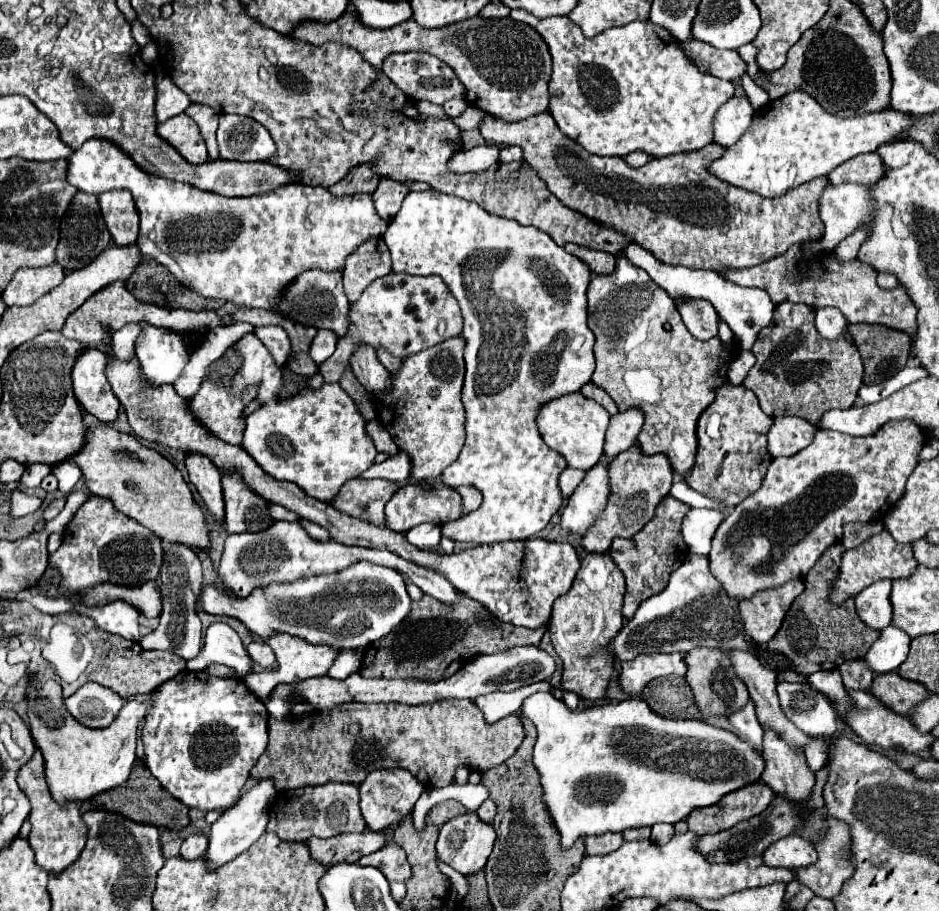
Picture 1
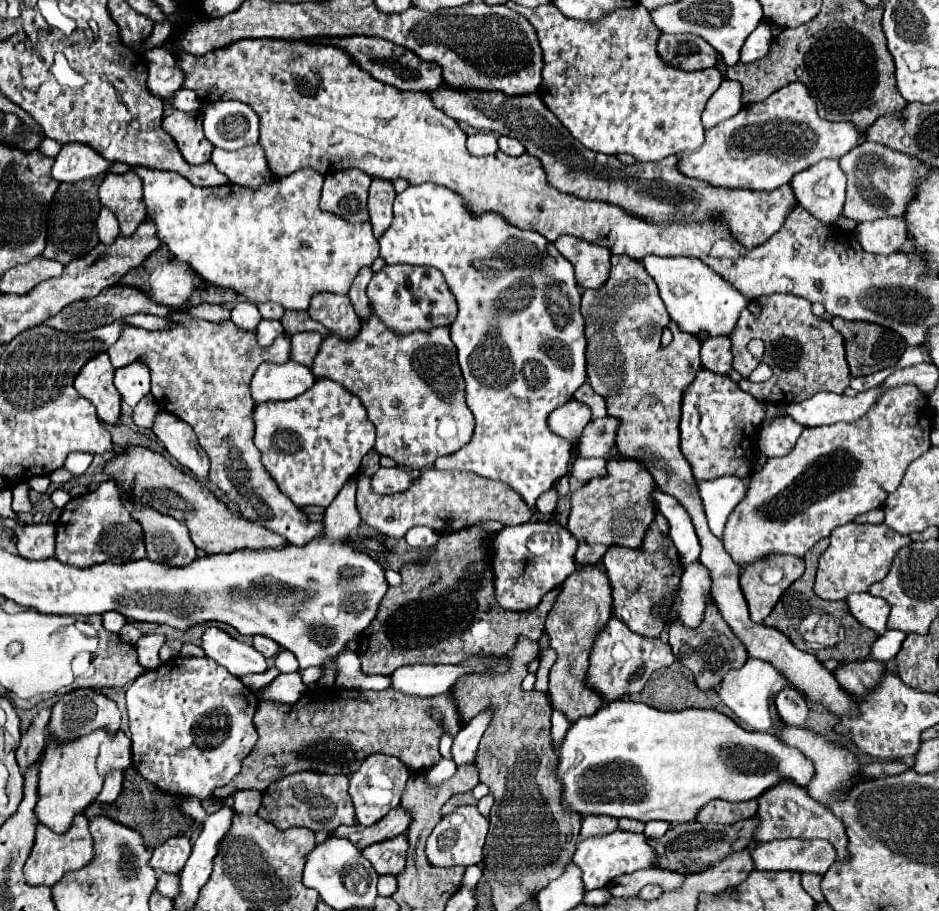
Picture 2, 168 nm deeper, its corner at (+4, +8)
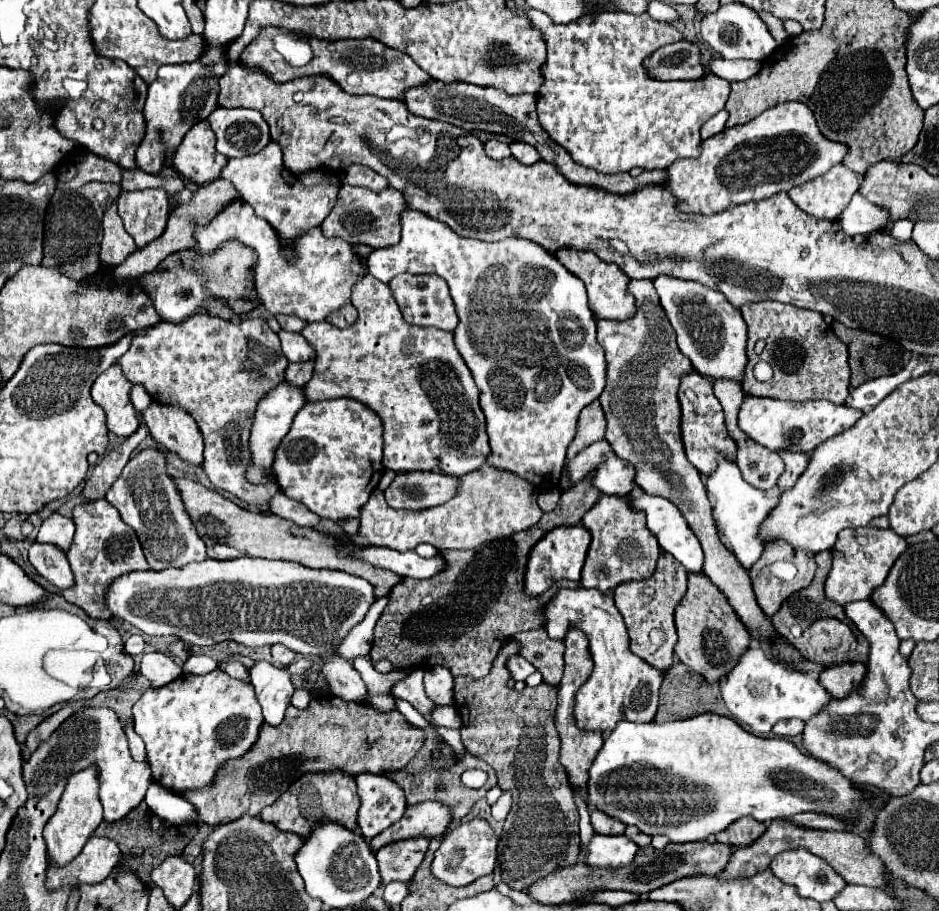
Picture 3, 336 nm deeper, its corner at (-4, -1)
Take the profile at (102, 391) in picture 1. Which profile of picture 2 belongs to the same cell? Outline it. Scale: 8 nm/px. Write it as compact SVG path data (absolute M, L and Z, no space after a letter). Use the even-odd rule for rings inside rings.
M100 353L80 369L74 381L76 391L88 401L92 401L92 405L98 411L98 417L104 423L116 423L120 419L122 399L112 379L114 379L114 367L108 355Z

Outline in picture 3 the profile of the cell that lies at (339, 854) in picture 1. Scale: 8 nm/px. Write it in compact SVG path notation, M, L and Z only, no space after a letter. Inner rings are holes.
M422 802L418 806L408 806L406 814L390 826L390 830L384 830L378 834L378 838L370 840L372 852L380 850L380 846L394 844L404 838L432 838L442 836L446 826L450 824L450 810L440 802Z

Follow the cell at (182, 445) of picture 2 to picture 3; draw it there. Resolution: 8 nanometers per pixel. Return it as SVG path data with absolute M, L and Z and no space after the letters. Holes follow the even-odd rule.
M154 402L150 410L144 410L142 420L160 446L178 454L190 466L200 468L204 464L202 434L186 410Z

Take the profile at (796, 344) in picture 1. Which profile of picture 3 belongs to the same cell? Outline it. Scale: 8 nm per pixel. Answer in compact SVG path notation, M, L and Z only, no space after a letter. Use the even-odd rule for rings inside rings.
M756 302L740 308L748 324L748 364L742 376L744 394L758 398L774 398L788 402L808 402L808 400L830 400L834 404L844 404L850 394L850 368L848 368L848 348L836 338L832 328L824 322L824 316L814 310L796 308L782 302ZM756 340L764 340L766 346L760 354L754 352ZM760 360L774 368L774 378L768 382L758 382L752 374L754 364Z

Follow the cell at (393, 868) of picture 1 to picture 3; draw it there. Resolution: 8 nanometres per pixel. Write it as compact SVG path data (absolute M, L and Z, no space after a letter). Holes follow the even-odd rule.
M410 838L410 840L400 840L394 844L388 844L376 852L376 860L380 866L382 882L408 882L418 864L422 862L426 850L428 850L430 840L428 838Z

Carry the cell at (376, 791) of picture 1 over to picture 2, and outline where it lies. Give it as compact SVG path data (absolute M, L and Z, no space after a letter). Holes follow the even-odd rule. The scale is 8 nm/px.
M370 755L360 765L358 771L350 777L350 795L356 807L356 819L360 825L370 827L378 823L390 809L400 805L400 797L404 793L408 781L408 767L390 755Z

